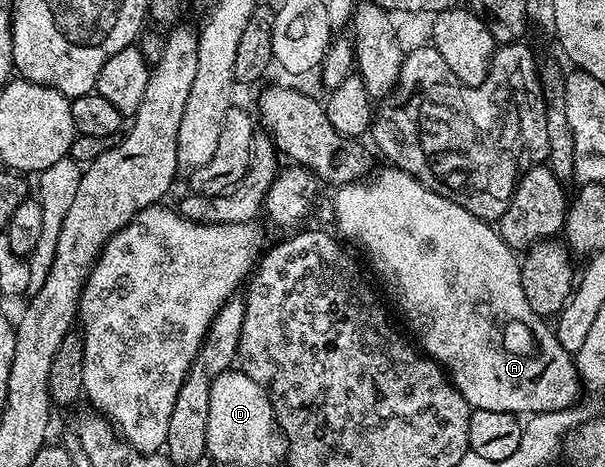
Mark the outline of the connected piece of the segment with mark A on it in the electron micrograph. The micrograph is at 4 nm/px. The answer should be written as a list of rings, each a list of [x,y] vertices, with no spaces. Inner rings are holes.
[[[384,166],[384,169],[378,172],[369,175],[367,179],[357,179],[355,184],[345,184],[335,189],[336,201],[332,204],[332,212],[336,215],[337,229],[335,228],[335,231],[345,241],[357,240],[360,243],[361,250],[368,255],[368,260],[372,263],[373,270],[380,275],[381,282],[396,295],[396,300],[400,303],[401,314],[408,319],[409,326],[416,331],[416,336],[420,339],[419,347],[446,370],[452,383],[462,394],[462,398],[466,398],[469,409],[481,408],[517,414],[535,414],[537,412],[561,412],[563,408],[573,407],[580,396],[580,388],[582,389],[575,359],[571,353],[561,347],[555,331],[549,325],[547,328],[544,325],[547,323],[541,322],[530,310],[526,302],[526,294],[522,290],[517,253],[508,247],[507,242],[500,237],[499,231],[489,221],[479,220],[477,216],[470,214],[470,210],[462,210],[462,206],[450,202],[450,198],[442,198],[434,194],[426,186],[422,186],[422,182],[418,182],[400,168]]]

